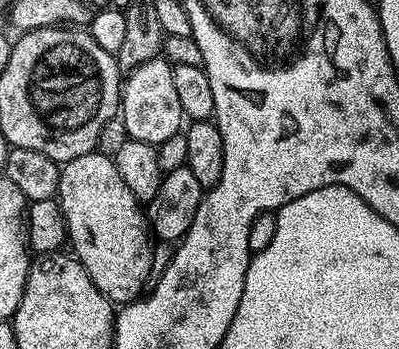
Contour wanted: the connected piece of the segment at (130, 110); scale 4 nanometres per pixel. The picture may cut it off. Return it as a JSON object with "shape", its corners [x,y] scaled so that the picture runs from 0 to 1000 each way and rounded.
{"shape":[[[416,166],[346,183],[313,209],[301,241],[301,347],[323,398],[393,418],[459,375],[461,335],[431,235],[434,209],[436,183]]]}

